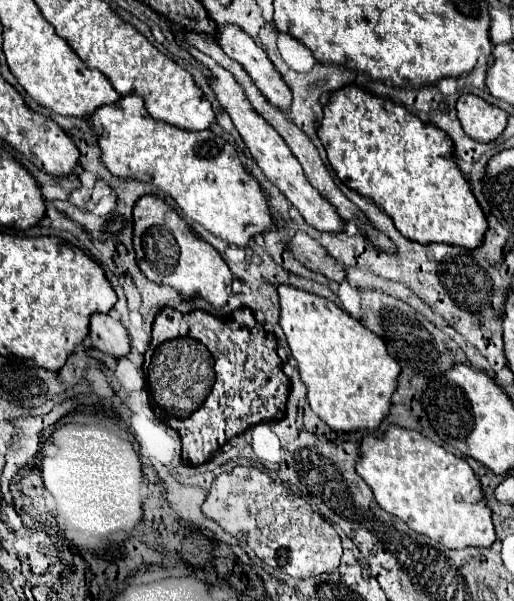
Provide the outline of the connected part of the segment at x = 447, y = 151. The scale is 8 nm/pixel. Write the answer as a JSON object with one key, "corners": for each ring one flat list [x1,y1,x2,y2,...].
{"corners":[[345,86,331,94,329,104,323,106,323,120,319,126,319,138,327,150,327,158,343,184,351,190,373,198,395,222,397,230,415,242,431,244,455,244,463,248,477,248,487,232,485,214,475,200,465,174,455,162,453,142,445,132,433,124,425,124,405,106,399,106,387,98,369,94,359,86]]}

